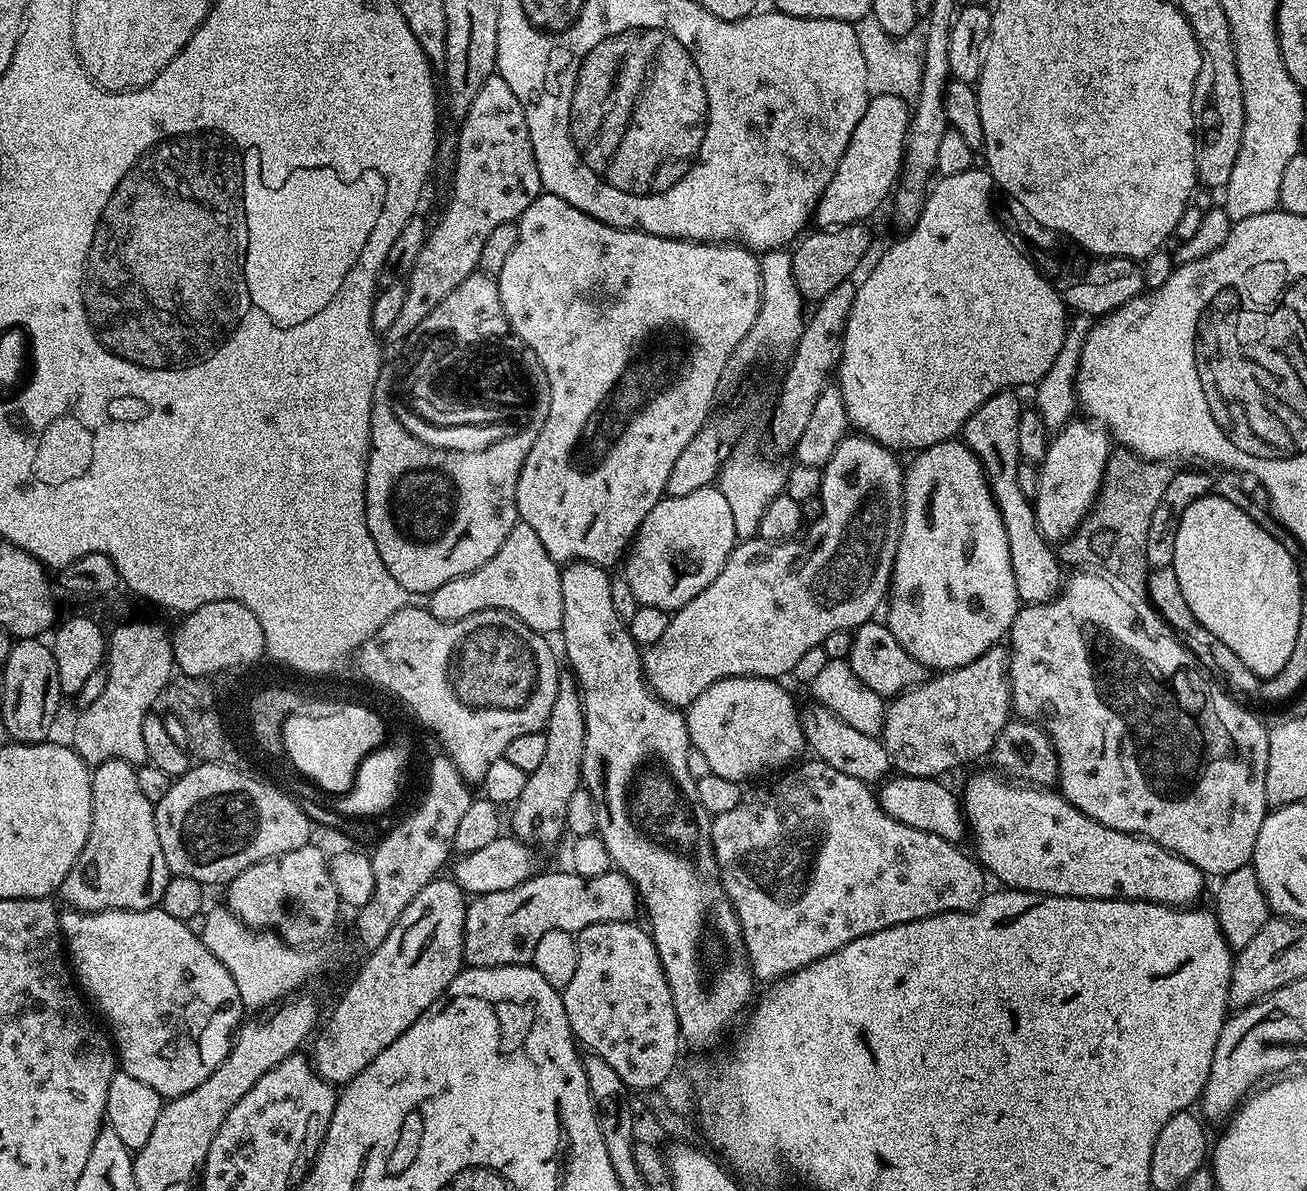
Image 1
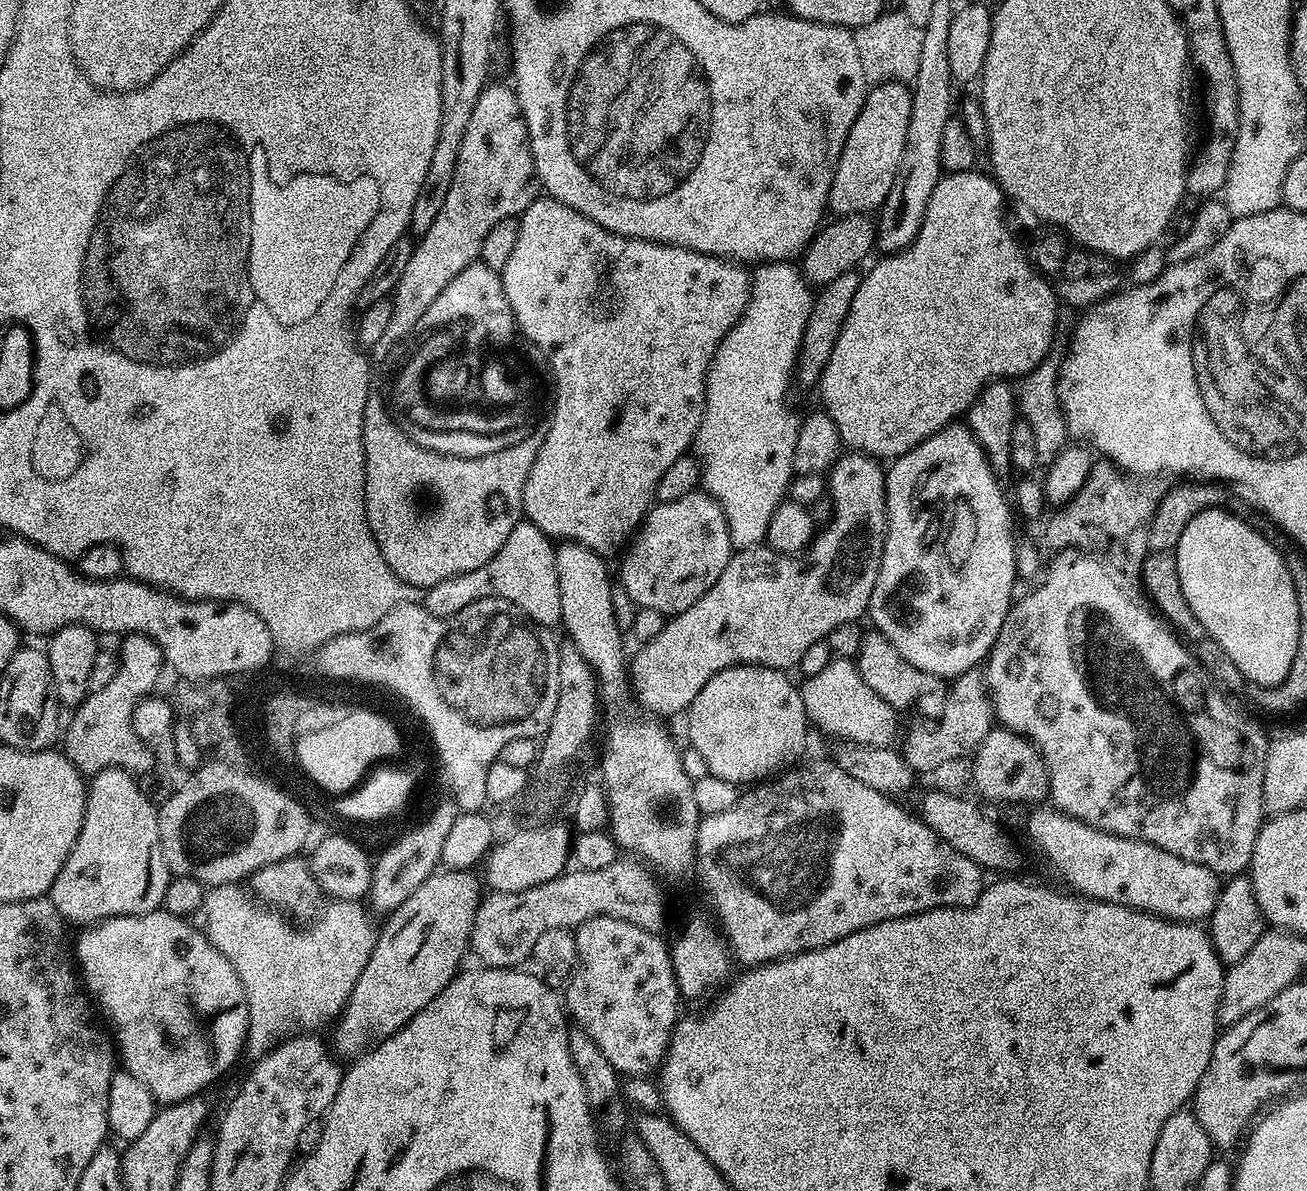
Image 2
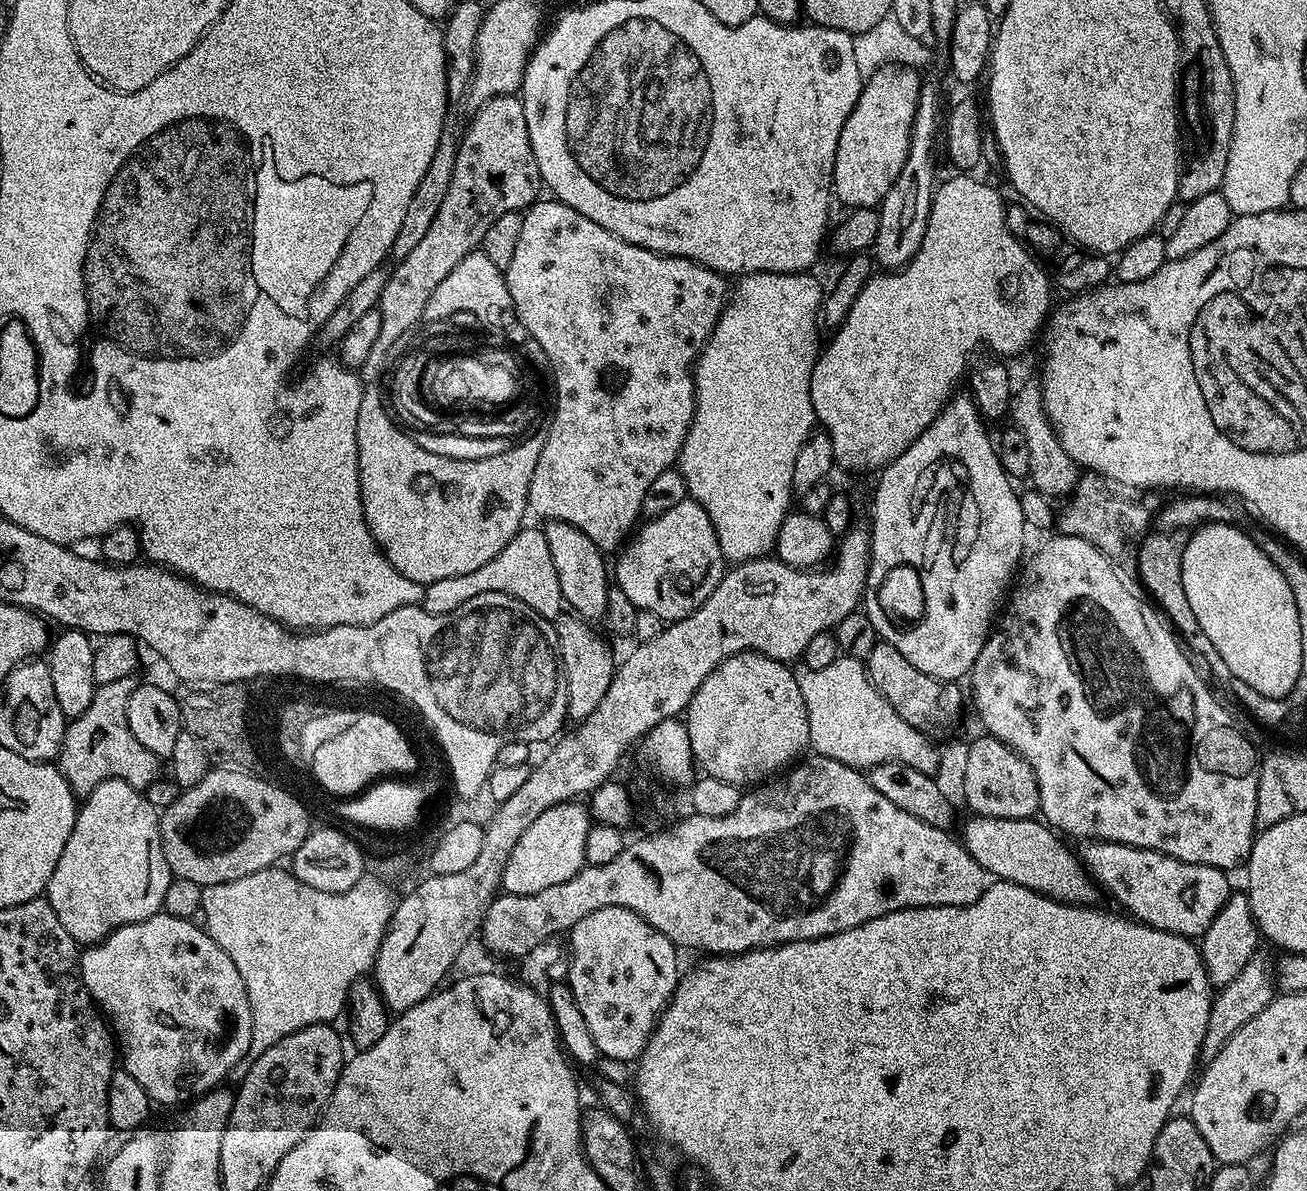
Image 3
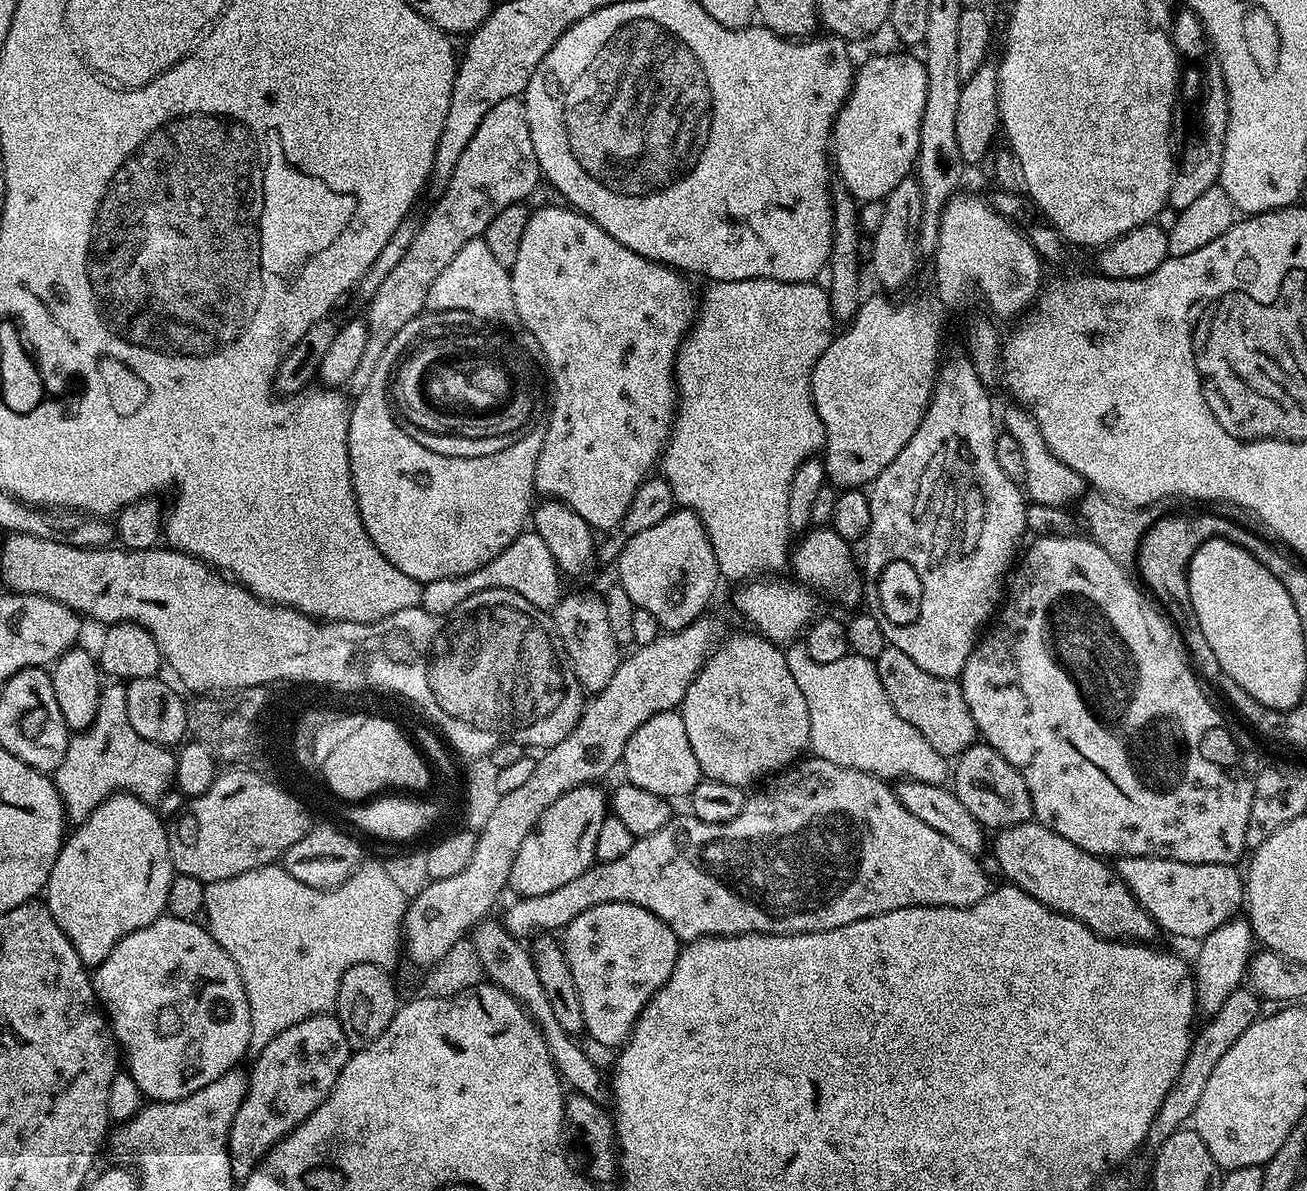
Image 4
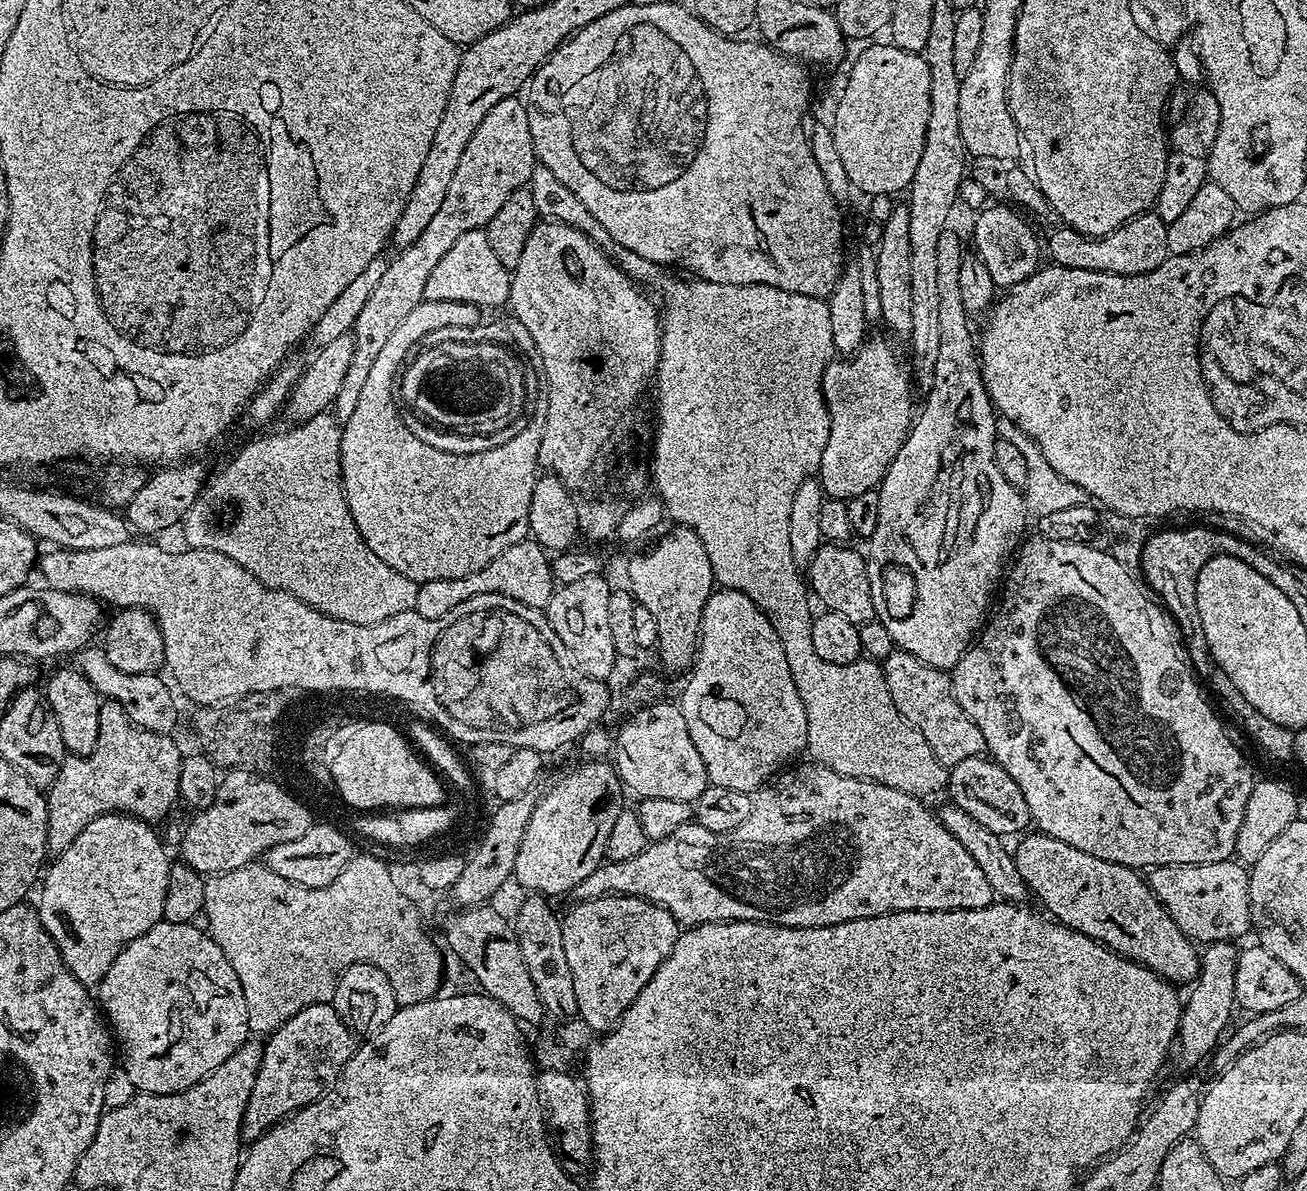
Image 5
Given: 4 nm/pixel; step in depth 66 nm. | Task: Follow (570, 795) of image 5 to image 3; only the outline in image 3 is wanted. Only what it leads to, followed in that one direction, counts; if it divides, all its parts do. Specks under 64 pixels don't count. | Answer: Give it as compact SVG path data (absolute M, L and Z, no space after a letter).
M583 803L550 806L546 814L538 814L538 818L530 822L526 834L518 838L518 846L510 850L510 858L502 874L502 888L507 895L538 894L538 890L546 890L549 886L558 886L558 882L566 882L566 878L574 878L574 874L585 867L586 838L594 821L589 809L580 804Z

